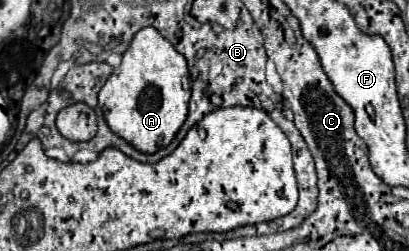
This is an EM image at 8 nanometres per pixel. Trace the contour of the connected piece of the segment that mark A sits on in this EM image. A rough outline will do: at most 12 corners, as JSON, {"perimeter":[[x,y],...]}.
{"perimeter":[[143,27],[105,81],[99,107],[143,153],[181,129],[185,57]]}

